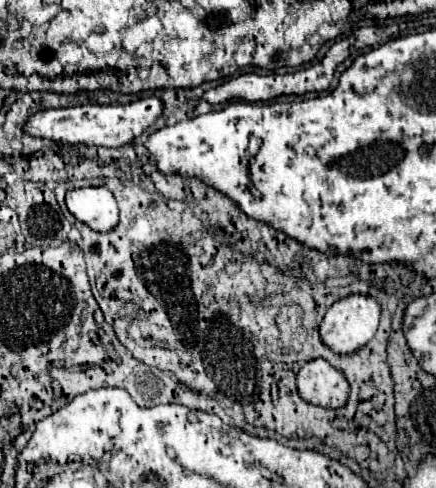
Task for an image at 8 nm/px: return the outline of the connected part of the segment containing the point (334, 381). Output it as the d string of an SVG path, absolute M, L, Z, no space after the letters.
M315 358L297 374L299 394L313 404L339 408L347 402L349 382L339 368L333 368L325 358Z

